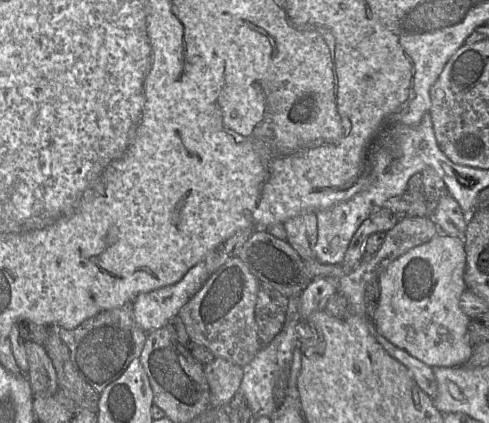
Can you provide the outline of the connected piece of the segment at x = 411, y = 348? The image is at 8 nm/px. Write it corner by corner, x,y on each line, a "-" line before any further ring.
435,236
392,262
380,275
380,300
374,313
374,324
389,342
431,367
464,365
472,355
467,328
471,319
460,308
460,297
467,290
464,280
466,252
464,239

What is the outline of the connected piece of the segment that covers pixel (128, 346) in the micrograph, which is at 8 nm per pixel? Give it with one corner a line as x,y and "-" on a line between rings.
133,301
100,312
75,329
59,328
58,330
61,340
70,351
75,370
98,394
117,380
134,359
140,358
148,335
135,321

